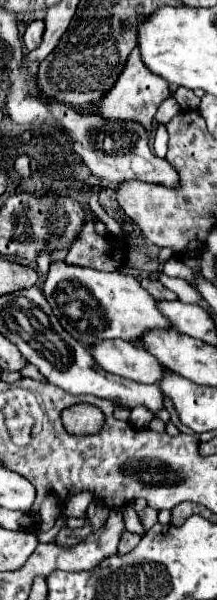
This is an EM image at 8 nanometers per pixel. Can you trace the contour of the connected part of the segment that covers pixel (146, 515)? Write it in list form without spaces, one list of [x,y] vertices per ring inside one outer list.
[[[145,507],[143,511],[139,511],[139,521],[145,529],[151,529],[157,523],[157,511],[153,511],[151,507]]]

